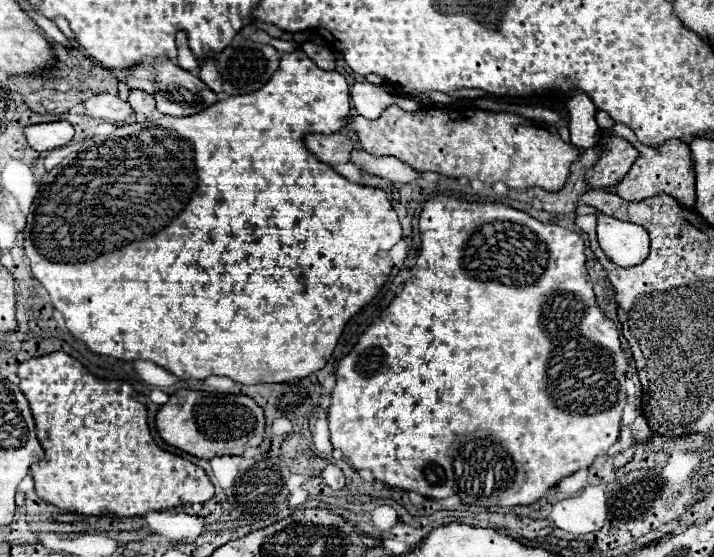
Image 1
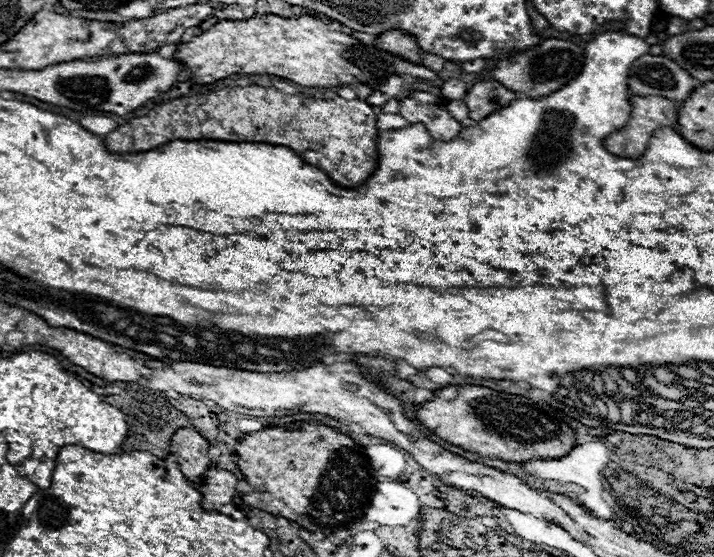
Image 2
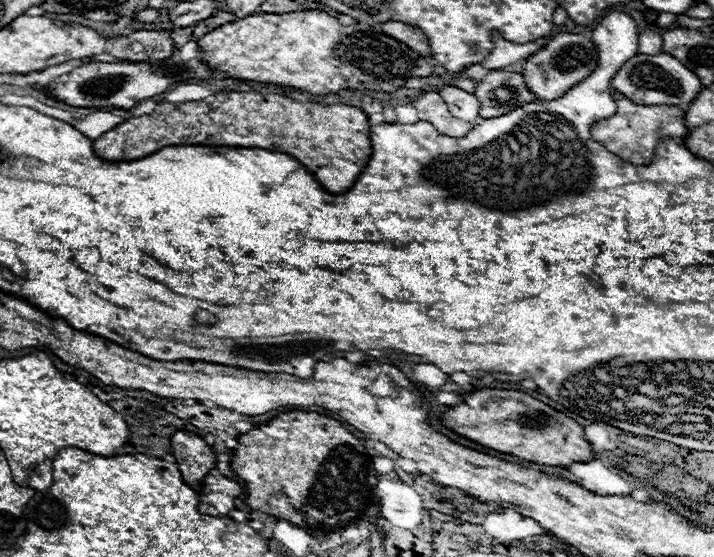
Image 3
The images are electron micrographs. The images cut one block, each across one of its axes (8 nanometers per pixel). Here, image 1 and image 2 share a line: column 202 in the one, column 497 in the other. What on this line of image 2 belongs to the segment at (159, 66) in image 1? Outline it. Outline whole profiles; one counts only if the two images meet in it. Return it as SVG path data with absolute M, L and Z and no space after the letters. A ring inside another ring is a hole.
M484 80L468 90L468 94L464 96L464 104L468 106L468 116L478 122L488 114L508 106L514 98L516 94L502 84L496 84L494 80Z

